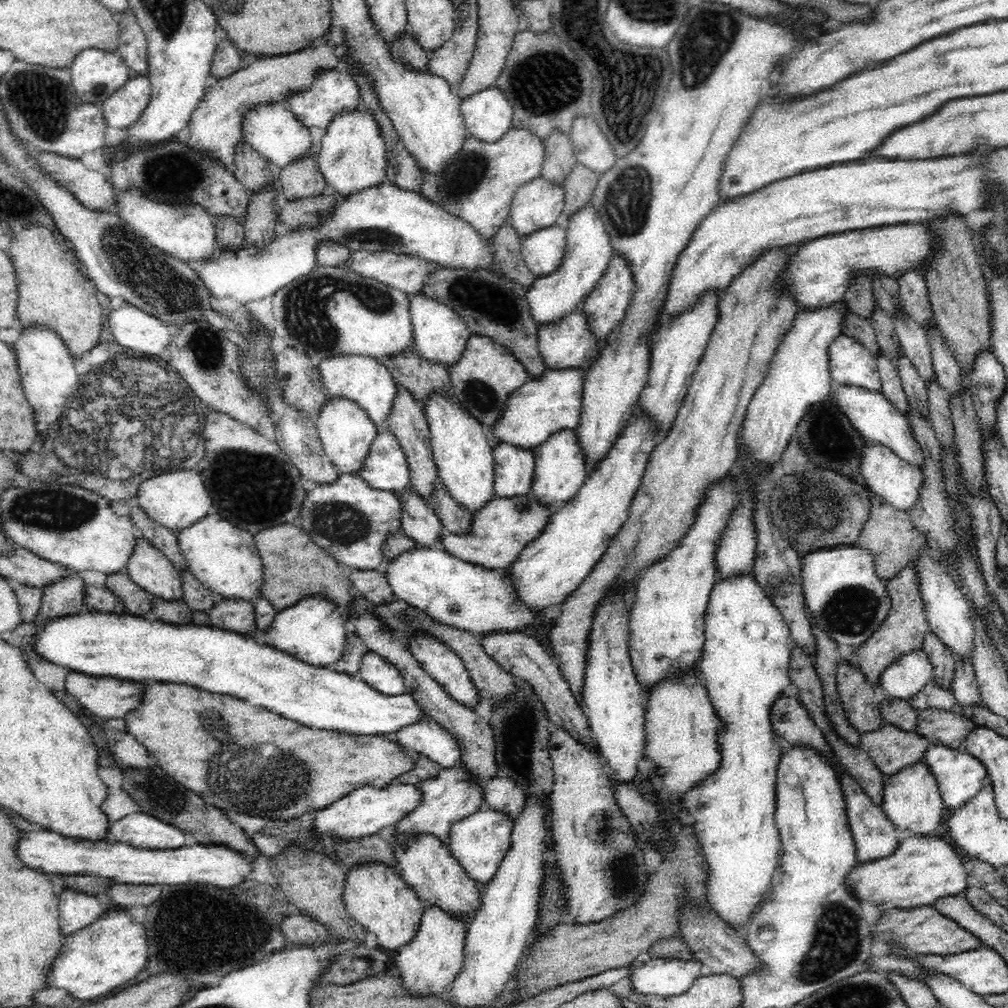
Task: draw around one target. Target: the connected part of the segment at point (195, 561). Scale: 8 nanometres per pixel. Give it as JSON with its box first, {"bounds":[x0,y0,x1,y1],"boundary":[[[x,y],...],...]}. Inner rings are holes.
{"bounds":[177,512,263,612],"boundary":[[[209,512],[206,517],[195,522],[191,527],[179,530],[177,537],[180,552],[187,563],[186,568],[181,569],[182,591],[184,591],[182,599],[191,609],[208,612],[214,606],[217,597],[248,601],[260,592],[263,586],[263,562],[253,534],[240,530],[232,526],[228,520],[220,518],[218,514]]]}

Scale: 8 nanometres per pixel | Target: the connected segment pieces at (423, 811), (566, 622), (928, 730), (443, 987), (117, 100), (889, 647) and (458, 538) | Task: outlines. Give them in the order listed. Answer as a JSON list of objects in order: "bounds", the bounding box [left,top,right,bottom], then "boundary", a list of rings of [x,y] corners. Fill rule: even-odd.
[{"bounds":[397,762,484,841],"boundary":[[[458,762],[452,768],[441,768],[434,778],[426,780],[421,784],[423,798],[412,812],[397,822],[397,830],[402,833],[421,833],[438,835],[440,839],[447,841],[451,833],[452,826],[461,819],[472,815],[474,811],[483,808],[484,788],[483,782],[473,776],[467,769],[465,762]]]},{"bounds":[550,243,800,707],"boundary":[[[790,243],[772,247],[764,254],[758,255],[741,274],[729,284],[729,288],[720,295],[719,321],[708,342],[706,351],[700,359],[696,372],[692,376],[687,397],[680,408],[670,432],[662,437],[650,453],[648,464],[641,476],[640,486],[629,503],[628,515],[617,534],[609,540],[608,548],[600,560],[593,566],[592,572],[580,583],[580,586],[562,603],[562,614],[550,630],[550,642],[554,648],[554,656],[560,660],[560,672],[568,681],[577,704],[582,707],[584,677],[588,662],[588,646],[590,632],[598,606],[614,592],[624,594],[636,586],[644,570],[655,562],[662,561],[672,550],[676,550],[679,538],[682,538],[706,500],[706,492],[710,486],[718,484],[729,472],[733,472],[740,446],[742,422],[747,414],[747,407],[756,389],[762,384],[769,360],[777,352],[781,340],[792,326],[792,319],[800,312],[797,298],[789,292],[789,284],[785,282],[787,269],[791,266],[792,256],[800,250],[800,243]]]},{"bounds":[915,708,975,749],"boundary":[[[924,708],[918,713],[915,732],[929,738],[930,745],[946,743],[948,747],[960,749],[974,727],[975,722],[962,715],[958,709]]]},{"bounds":[389,903,467,995],"boundary":[[[436,903],[426,904],[416,934],[400,947],[389,963],[398,968],[406,989],[422,995],[450,990],[464,962],[465,938],[467,937],[465,924],[464,917],[456,917],[454,913],[442,909]]]},{"bounds":[100,75,151,127],"boundary":[[[146,75],[130,77],[110,98],[100,104],[107,126],[128,127],[140,118],[151,98],[151,82]]]},{"bounds":[856,564,929,686],"boundary":[[[912,564],[905,566],[894,578],[888,579],[887,589],[892,602],[884,622],[856,650],[859,668],[874,686],[879,686],[880,675],[892,662],[896,662],[901,655],[922,647],[925,632],[929,631],[924,601],[917,588],[916,572]]]},{"bounds":[439,494,550,569],"boundary":[[[531,494],[512,498],[495,496],[474,511],[468,534],[450,534],[444,529],[439,539],[446,552],[464,562],[487,569],[506,569],[524,551],[526,544],[541,534],[550,518],[547,506],[540,504]]]}]

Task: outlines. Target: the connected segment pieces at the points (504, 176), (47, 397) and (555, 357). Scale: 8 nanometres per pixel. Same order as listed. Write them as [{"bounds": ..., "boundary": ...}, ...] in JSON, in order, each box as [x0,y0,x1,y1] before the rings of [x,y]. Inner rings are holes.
[{"bounds":[420,127,544,242],"boundary":[[[512,127],[496,142],[467,136],[460,152],[439,173],[421,171],[420,196],[472,225],[484,242],[492,242],[497,230],[509,220],[516,191],[526,182],[541,176],[544,154],[544,141],[530,129]]]},{"bounds":[13,328,80,426],"boundary":[[[26,328],[19,341],[14,342],[13,348],[18,359],[23,391],[35,411],[36,422],[51,426],[62,416],[70,398],[80,386],[79,374],[75,367],[76,359],[68,352],[65,343],[57,334],[48,328]]]},{"bounds":[538,305,598,369],"boundary":[[[582,305],[554,325],[539,327],[538,347],[548,369],[582,368],[598,348]]]}]

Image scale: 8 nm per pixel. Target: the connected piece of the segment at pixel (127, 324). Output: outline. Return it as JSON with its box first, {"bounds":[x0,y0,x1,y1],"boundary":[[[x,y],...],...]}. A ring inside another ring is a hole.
{"bounds":[109,304,178,356],"boundary":[[[132,304],[110,312],[109,328],[120,346],[144,356],[158,356],[162,350],[167,353],[173,336],[178,334],[178,326],[168,326]]]}

